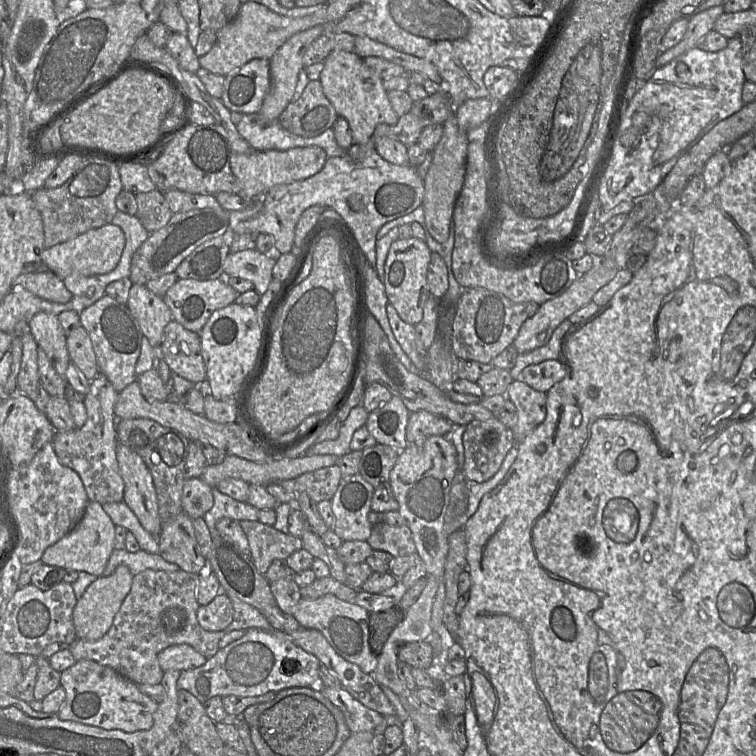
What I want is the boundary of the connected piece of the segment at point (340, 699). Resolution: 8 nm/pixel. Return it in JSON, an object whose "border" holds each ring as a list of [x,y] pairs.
{"border":[[[321,687],[324,696],[343,713],[351,733],[373,732],[384,720],[384,716],[364,706],[343,687]]]}

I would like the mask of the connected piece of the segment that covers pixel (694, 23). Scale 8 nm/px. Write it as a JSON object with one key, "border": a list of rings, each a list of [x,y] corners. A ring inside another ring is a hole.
{"border":[[[714,6],[690,18],[682,40],[671,49],[658,55],[656,59],[656,68],[661,68],[671,62],[674,58],[697,47],[698,43],[713,30],[716,20],[724,12],[724,6]]]}

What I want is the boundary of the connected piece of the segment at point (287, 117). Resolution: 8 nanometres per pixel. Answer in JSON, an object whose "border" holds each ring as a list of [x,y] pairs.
{"border":[[[310,80],[299,99],[286,106],[278,121],[289,132],[312,138],[331,128],[337,118],[336,110],[324,94],[320,81]]]}

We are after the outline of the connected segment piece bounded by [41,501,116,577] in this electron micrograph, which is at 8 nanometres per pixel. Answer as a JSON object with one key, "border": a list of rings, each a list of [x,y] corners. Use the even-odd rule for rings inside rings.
{"border":[[[89,501],[79,524],[68,534],[44,551],[43,564],[87,572],[97,577],[102,576],[114,548],[115,527],[102,504]]]}

